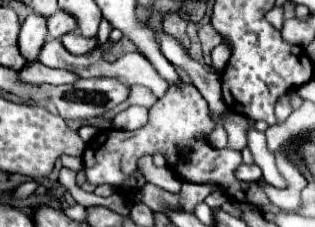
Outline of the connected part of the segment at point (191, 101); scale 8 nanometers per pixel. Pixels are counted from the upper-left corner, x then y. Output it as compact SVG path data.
M179 80L179 86L169 86L163 98L159 98L149 108L149 122L143 128L125 132L125 130L103 130L91 142L91 146L83 152L85 174L91 184L111 184L113 188L121 188L123 182L137 170L137 160L143 154L155 154L161 150L167 158L167 164L187 182L205 184L217 182L219 186L227 188L229 196L235 200L245 200L257 208L273 208L277 210L265 196L261 182L243 184L235 178L235 168L241 164L241 152L235 150L217 150L207 142L207 136L215 128L207 102L195 90L193 84Z

